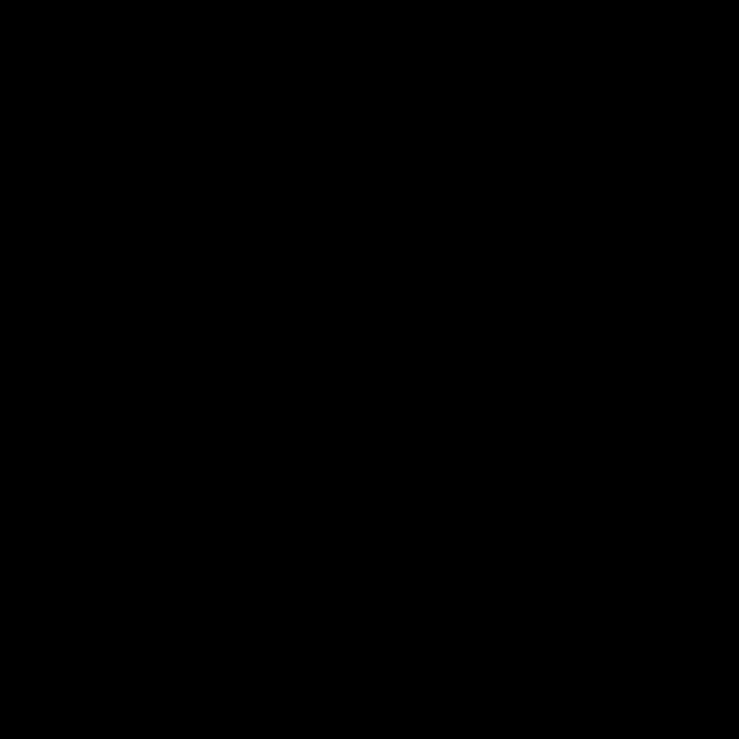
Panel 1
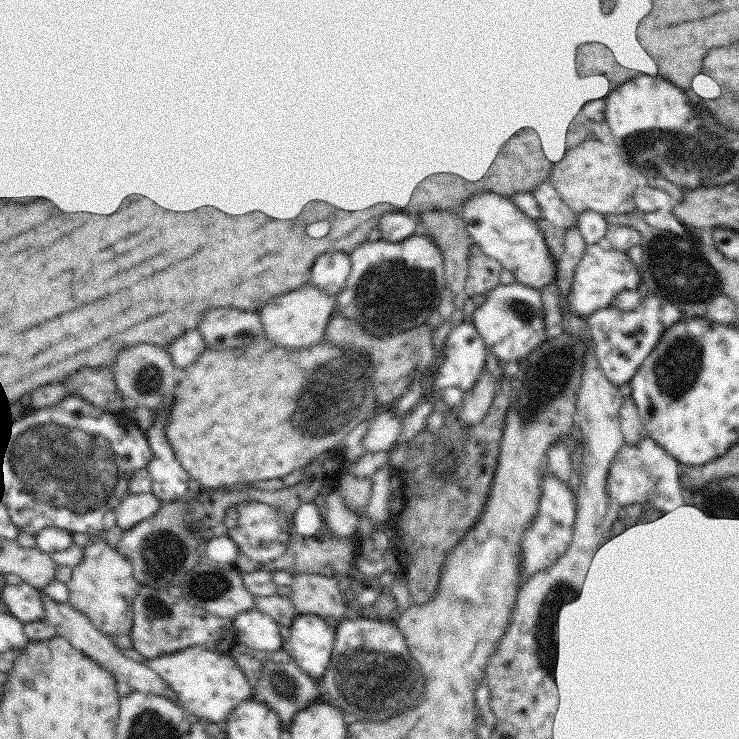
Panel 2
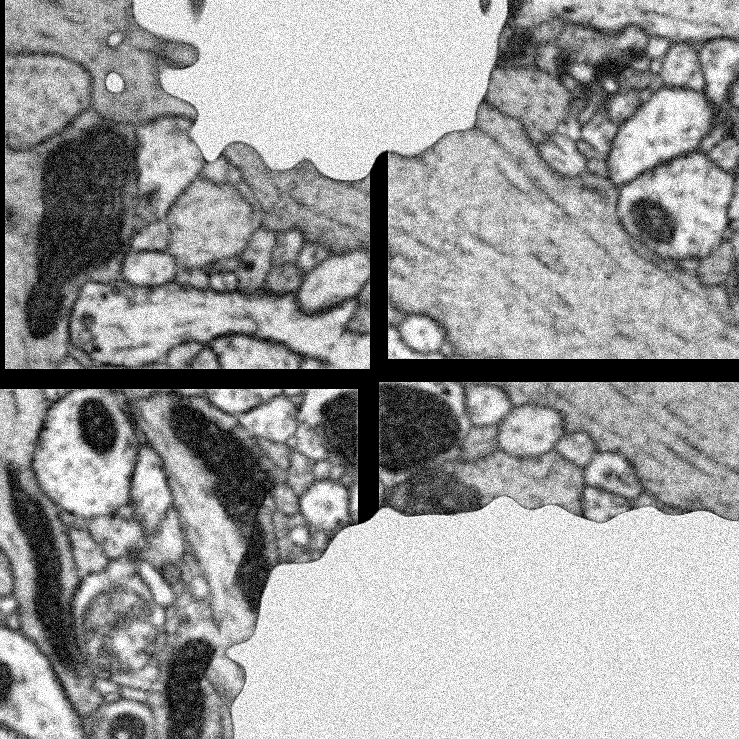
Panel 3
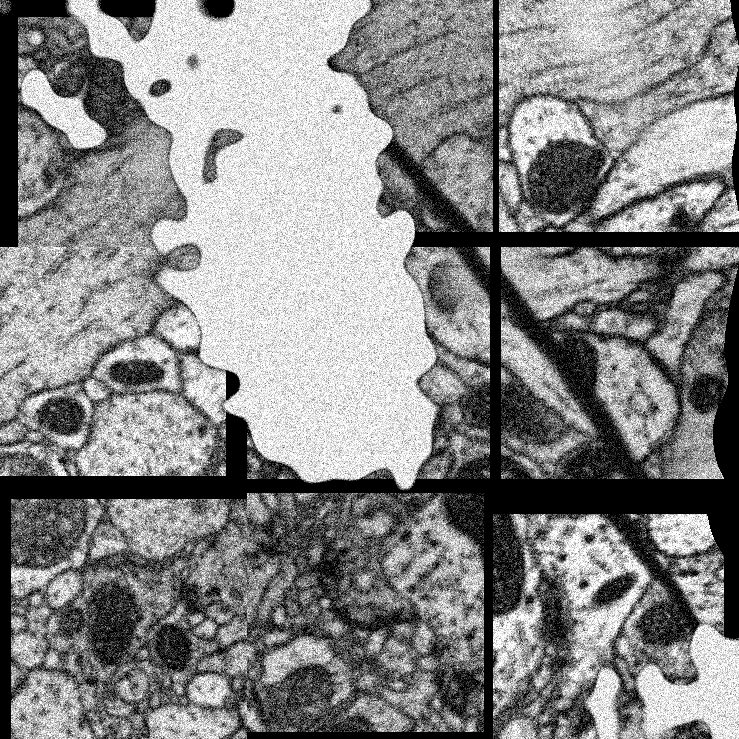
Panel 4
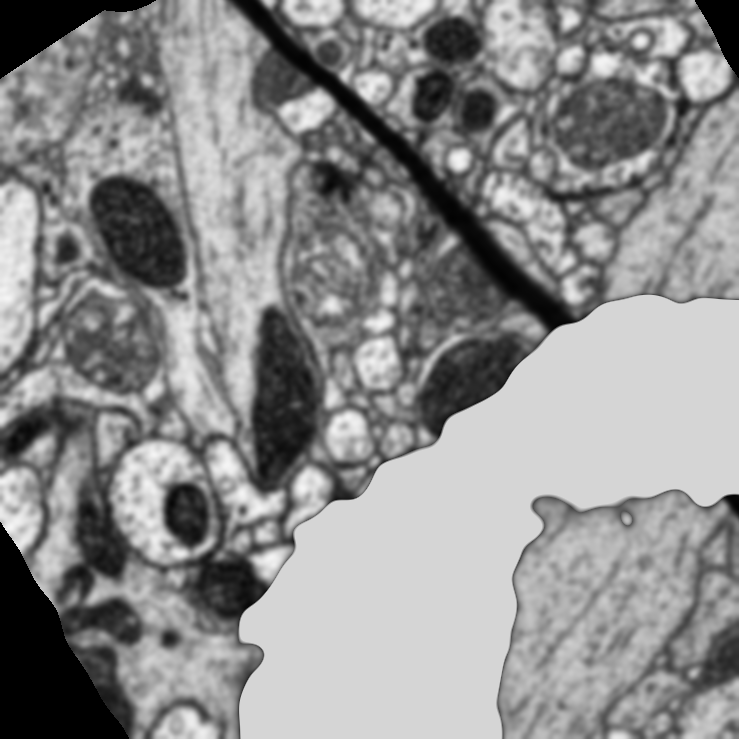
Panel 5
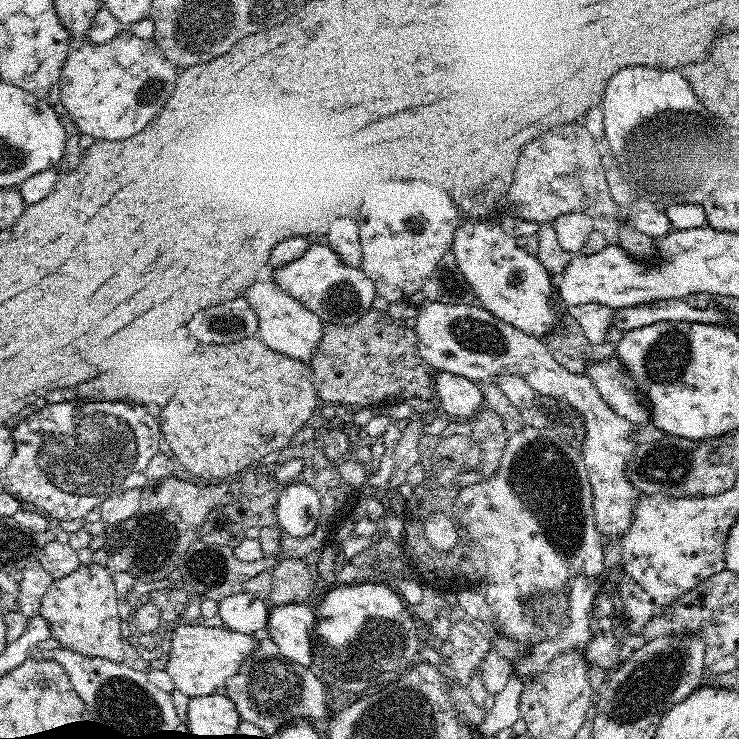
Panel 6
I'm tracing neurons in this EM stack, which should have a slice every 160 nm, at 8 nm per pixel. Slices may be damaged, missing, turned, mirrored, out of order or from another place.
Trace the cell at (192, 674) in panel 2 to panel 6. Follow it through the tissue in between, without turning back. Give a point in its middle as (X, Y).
(202, 658)

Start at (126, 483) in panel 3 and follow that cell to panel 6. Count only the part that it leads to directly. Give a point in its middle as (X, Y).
(701, 380)

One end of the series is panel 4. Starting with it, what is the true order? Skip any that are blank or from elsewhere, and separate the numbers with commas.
4, 6, 2, 5, 3

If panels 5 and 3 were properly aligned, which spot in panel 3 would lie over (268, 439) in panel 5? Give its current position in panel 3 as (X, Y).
(205, 457)

